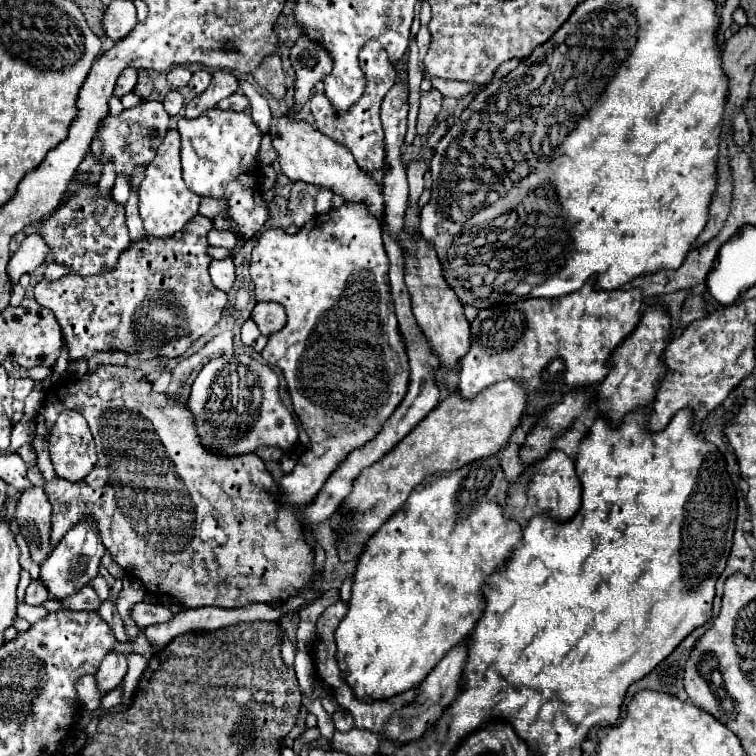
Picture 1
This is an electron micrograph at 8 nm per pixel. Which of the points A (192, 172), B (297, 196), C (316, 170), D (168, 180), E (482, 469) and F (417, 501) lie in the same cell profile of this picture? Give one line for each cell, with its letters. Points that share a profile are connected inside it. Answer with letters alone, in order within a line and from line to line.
A
B
C
D
E F

